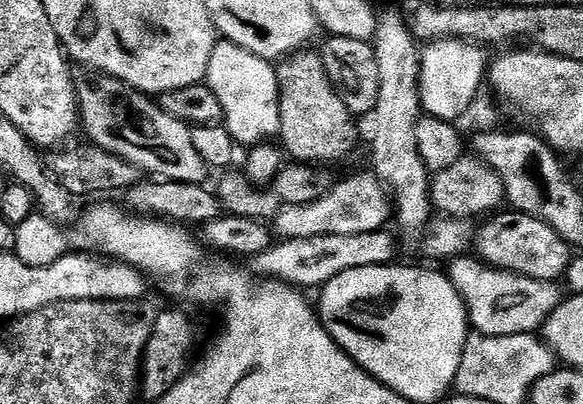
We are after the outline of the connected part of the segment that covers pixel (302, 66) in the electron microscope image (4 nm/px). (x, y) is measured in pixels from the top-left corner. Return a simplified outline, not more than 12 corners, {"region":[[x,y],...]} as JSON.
{"region":[[318,53],[277,66],[278,141],[331,168],[360,145]]}

